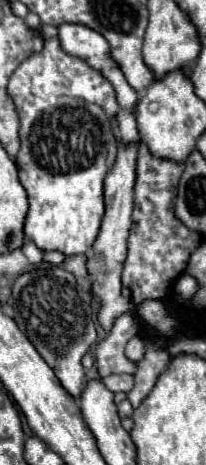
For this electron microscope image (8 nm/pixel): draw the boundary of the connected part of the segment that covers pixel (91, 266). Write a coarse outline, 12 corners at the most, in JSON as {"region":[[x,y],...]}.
{"region":[[117,137],[105,217],[87,261],[105,331],[133,309],[121,269],[141,143]]}

